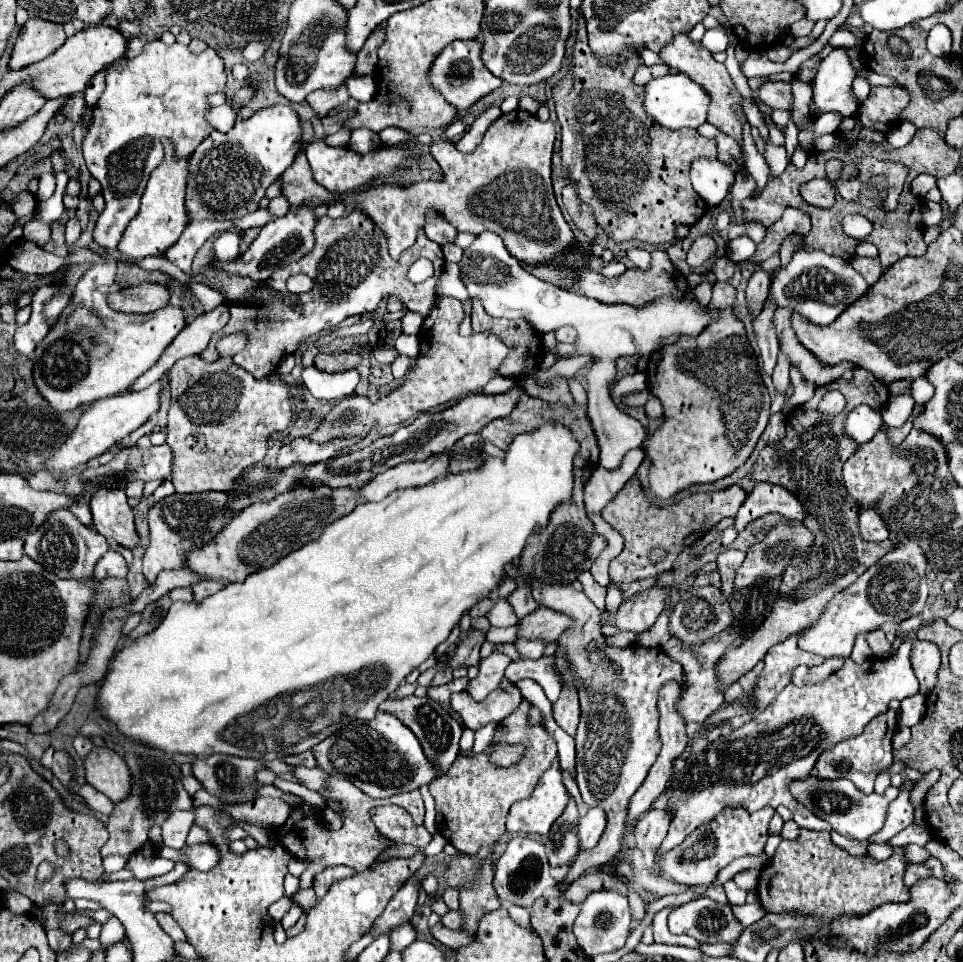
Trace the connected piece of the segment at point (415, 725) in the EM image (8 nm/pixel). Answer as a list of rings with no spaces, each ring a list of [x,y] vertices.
[[[407,696],[403,700],[385,700],[379,710],[385,710],[385,712],[391,712],[395,714],[405,726],[409,726],[413,730],[413,734],[419,738],[421,742],[421,748],[427,756],[429,762],[433,762],[433,768],[437,768],[437,776],[443,776],[449,766],[453,764],[453,760],[457,758],[457,752],[459,752],[459,738],[461,738],[461,732],[463,728],[459,726],[459,722],[455,718],[451,718],[451,714],[439,704],[435,702],[433,698],[429,696],[423,696],[423,698],[417,698],[417,696]]]

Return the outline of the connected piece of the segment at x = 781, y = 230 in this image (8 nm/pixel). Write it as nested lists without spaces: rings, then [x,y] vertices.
[[[789,206],[783,214],[783,220],[777,220],[773,226],[767,228],[767,236],[763,238],[761,244],[757,244],[755,254],[749,258],[751,262],[759,264],[779,252],[779,246],[785,236],[789,234],[809,234],[811,230],[811,218],[807,212],[801,212],[799,208]]]

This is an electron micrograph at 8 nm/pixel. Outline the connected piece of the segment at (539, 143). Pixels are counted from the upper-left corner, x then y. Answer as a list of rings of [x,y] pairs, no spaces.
[[[515,110],[515,112],[503,114],[499,120],[495,120],[487,128],[483,142],[469,154],[459,152],[451,140],[435,140],[431,144],[431,154],[444,173],[443,180],[439,180],[439,182],[419,182],[419,184],[411,184],[411,186],[381,184],[381,186],[373,186],[365,192],[359,192],[355,196],[339,196],[339,194],[327,192],[323,186],[319,186],[313,180],[311,168],[309,168],[309,162],[307,162],[303,150],[297,154],[291,168],[287,168],[285,174],[281,174],[279,180],[281,180],[283,196],[289,200],[289,204],[293,208],[311,204],[313,200],[315,202],[323,200],[329,204],[333,204],[335,200],[343,200],[345,206],[361,204],[361,208],[367,212],[367,216],[389,238],[389,254],[395,260],[401,256],[403,250],[407,250],[415,244],[417,228],[421,228],[425,224],[425,212],[429,208],[433,208],[441,216],[445,216],[459,232],[481,234],[485,230],[491,230],[503,238],[509,252],[523,264],[543,264],[545,260],[553,260],[553,256],[561,256],[561,252],[565,252],[565,248],[569,248],[569,244],[573,244],[573,238],[575,238],[573,230],[569,228],[569,224],[565,222],[565,218],[557,206],[557,200],[553,194],[553,184],[551,184],[551,156],[553,156],[555,134],[557,134],[555,124],[551,120],[541,122],[525,110]]]

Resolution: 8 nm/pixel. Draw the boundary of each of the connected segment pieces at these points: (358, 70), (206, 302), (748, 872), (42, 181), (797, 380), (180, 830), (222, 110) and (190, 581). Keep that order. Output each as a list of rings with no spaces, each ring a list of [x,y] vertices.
[[[385,30],[371,32],[371,36],[363,44],[361,52],[357,52],[357,64],[355,64],[353,76],[367,76],[367,74],[375,72],[375,66],[377,66],[377,60],[379,60],[377,58],[377,48],[383,40],[385,40]]]
[[[194,282],[194,285],[189,285],[192,292],[196,295],[199,301],[204,306],[204,311],[209,312],[219,306],[219,304],[225,303],[223,296],[216,290],[200,283]]]
[[[745,869],[737,873],[733,880],[736,885],[745,891],[752,891],[757,888],[761,871],[759,869]]]
[[[43,174],[43,176],[39,178],[39,190],[37,190],[35,198],[37,198],[39,202],[43,202],[43,200],[47,200],[53,192],[55,192],[55,176],[53,176],[53,174]]]
[[[791,368],[791,384],[794,386],[794,393],[786,400],[785,405],[802,406],[813,397],[816,387],[801,380],[801,374],[797,368]]]
[[[175,810],[175,812],[171,812],[167,822],[161,826],[163,844],[171,846],[171,848],[183,848],[185,840],[187,840],[187,834],[189,834],[189,828],[193,826],[193,822],[195,822],[193,810],[187,810],[187,812]]]
[[[223,104],[223,106],[211,108],[211,110],[207,112],[207,122],[209,122],[215,130],[219,130],[219,132],[229,132],[229,130],[233,128],[233,124],[235,124],[235,114],[237,114],[237,110],[235,110],[233,106]]]
[[[167,570],[167,572],[161,572],[157,576],[157,580],[147,590],[143,590],[143,594],[139,598],[133,600],[133,604],[131,604],[129,610],[141,612],[147,604],[159,600],[161,596],[165,596],[173,588],[179,588],[179,586],[187,588],[187,586],[193,586],[195,582],[199,582],[199,580],[203,580],[203,576],[193,576],[193,572],[185,572],[185,570]]]

